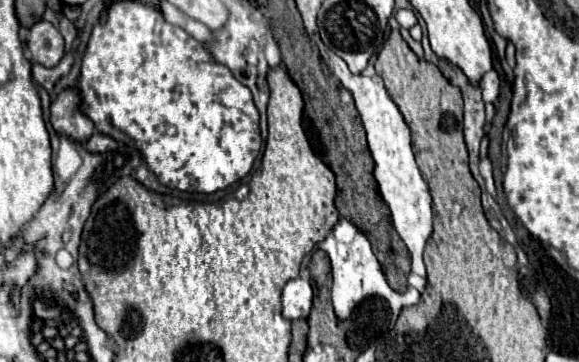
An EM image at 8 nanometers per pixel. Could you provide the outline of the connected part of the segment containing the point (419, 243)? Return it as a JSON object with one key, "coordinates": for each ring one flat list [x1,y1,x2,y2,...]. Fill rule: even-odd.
{"coordinates":[[318,41,318,45,320,45,320,55,322,55,324,63,328,65,328,69,332,71,332,75,354,97,362,125,368,133,368,147,370,147,370,153,372,153,374,163,376,163,374,177,378,181,378,189,382,193,382,199,390,207,396,233,406,243,406,247,412,255,410,285,416,287,418,291,422,291,426,287,426,269,424,269,424,261,422,261,422,251,424,251,426,241,432,235,432,197,430,197,428,185,422,179,420,169,414,161,414,153,412,153,412,145,410,145,410,129,408,129,400,109,396,107,396,103,390,99,390,95,380,79,374,81,372,77,350,73,348,65,334,51,326,49,322,41]]}

